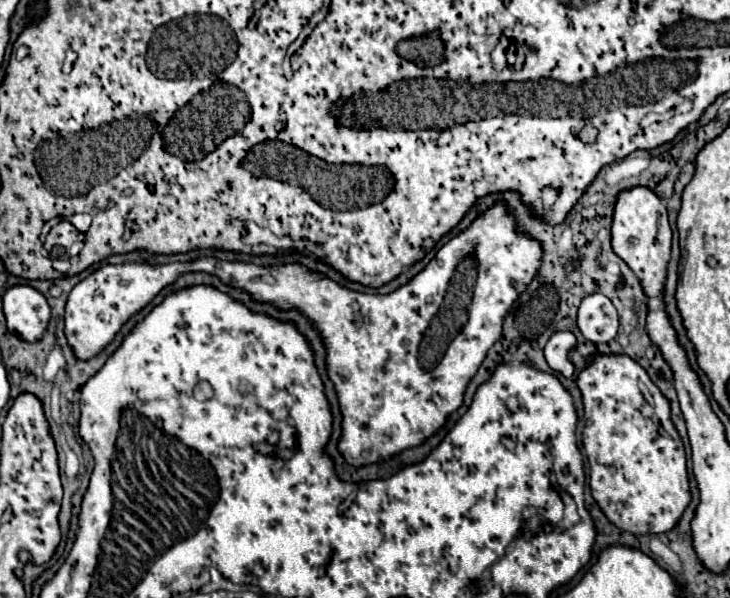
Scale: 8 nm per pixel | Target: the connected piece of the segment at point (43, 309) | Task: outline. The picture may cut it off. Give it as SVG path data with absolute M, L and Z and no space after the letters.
M15 285L7 289L3 295L3 313L7 329L25 341L41 339L51 319L51 307L45 295L29 285Z

